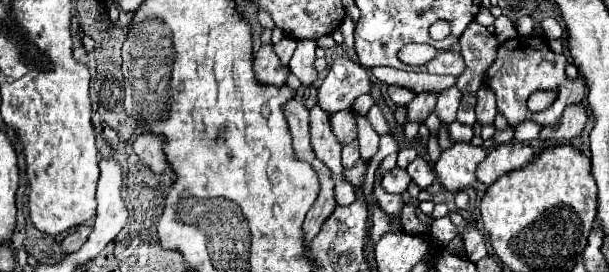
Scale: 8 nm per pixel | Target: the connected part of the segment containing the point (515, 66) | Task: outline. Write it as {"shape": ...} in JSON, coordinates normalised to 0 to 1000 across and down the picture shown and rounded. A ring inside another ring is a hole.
{"shape":[[[869,129],[869,136],[846,136],[833,158],[826,158],[816,180],[816,217],[810,224],[810,239],[803,246],[803,261],[796,268],[796,320],[803,320],[813,357],[816,357],[816,408],[823,423],[829,423],[829,438],[836,445],[839,467],[865,445],[878,445],[885,460],[911,460],[928,393],[941,386],[941,379],[954,379],[957,349],[961,349],[961,298],[954,298],[954,283],[947,290],[931,290],[928,276],[928,239],[931,217],[921,195],[911,195],[895,136],[882,136],[882,129]],[[895,327],[908,327],[918,335],[911,379],[885,415],[869,408],[865,393],[865,357],[875,335],[895,335]]]}

